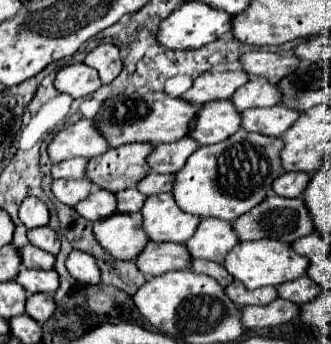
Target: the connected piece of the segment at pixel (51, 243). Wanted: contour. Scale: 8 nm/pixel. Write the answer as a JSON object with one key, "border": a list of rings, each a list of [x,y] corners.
{"border":[[[42,226],[42,228],[28,230],[28,240],[30,240],[32,246],[36,246],[40,250],[46,250],[46,252],[50,252],[54,256],[60,250],[60,240],[58,240],[56,232],[50,226]]]}

